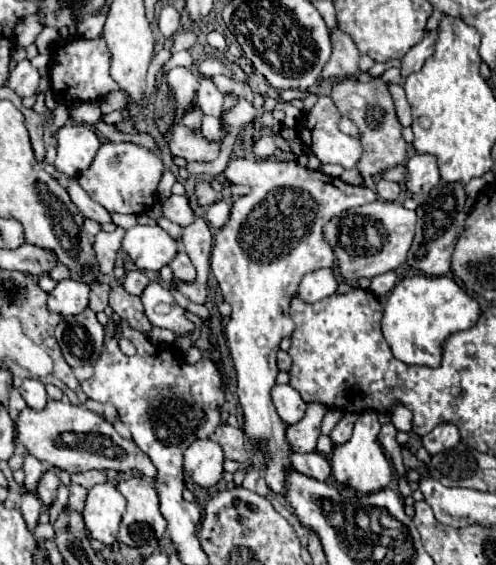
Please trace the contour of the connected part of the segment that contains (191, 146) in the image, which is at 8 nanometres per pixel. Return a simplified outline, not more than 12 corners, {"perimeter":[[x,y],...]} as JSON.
{"perimeter":[[171,125],[171,155],[211,163],[221,141],[207,141],[201,127]]}

